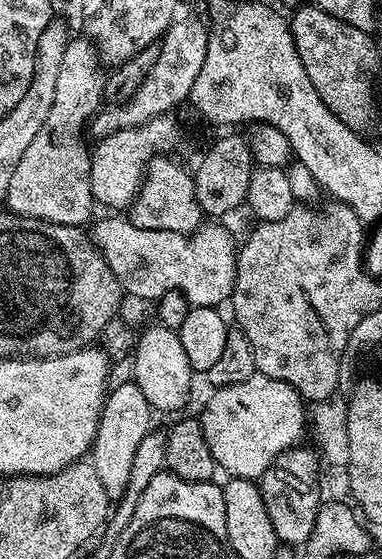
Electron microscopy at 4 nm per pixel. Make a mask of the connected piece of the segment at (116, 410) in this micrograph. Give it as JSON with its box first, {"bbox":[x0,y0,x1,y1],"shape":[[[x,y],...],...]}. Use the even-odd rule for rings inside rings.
{"bbox":[90,379,154,501],"shape":[[[127,379],[126,382],[109,390],[103,402],[97,435],[94,436],[91,445],[90,462],[104,486],[105,493],[112,501],[118,500],[126,492],[133,456],[136,455],[141,440],[151,432],[152,417],[154,413],[150,403],[132,379]]]}

